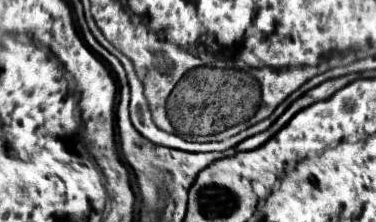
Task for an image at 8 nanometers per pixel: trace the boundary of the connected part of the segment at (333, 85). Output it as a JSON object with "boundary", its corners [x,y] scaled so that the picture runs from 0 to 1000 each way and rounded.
{"boundary":[[[918,338],[918,347],[902,347],[902,356],[875,356],[854,383],[843,383],[838,401],[827,401],[816,428],[832,446],[832,455],[859,455],[859,446],[875,446],[891,410],[912,401],[918,383],[934,374],[934,338]]]}

